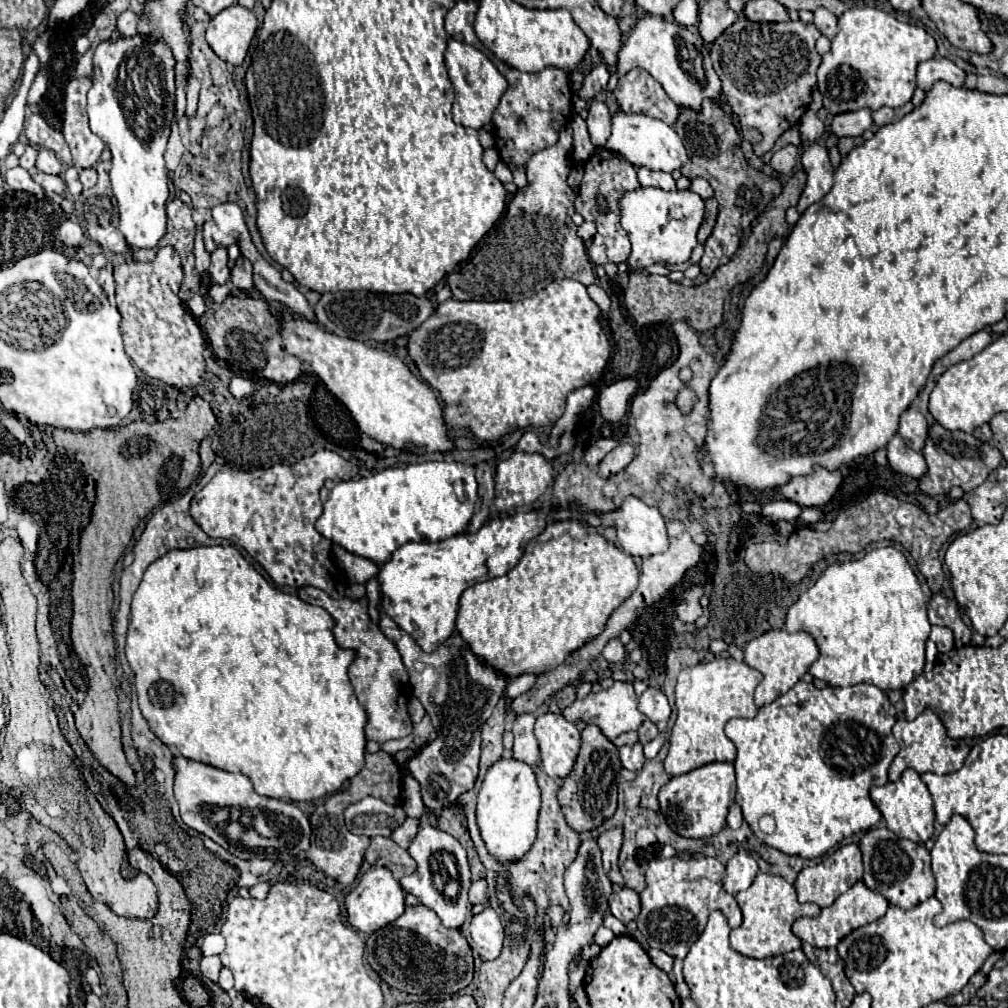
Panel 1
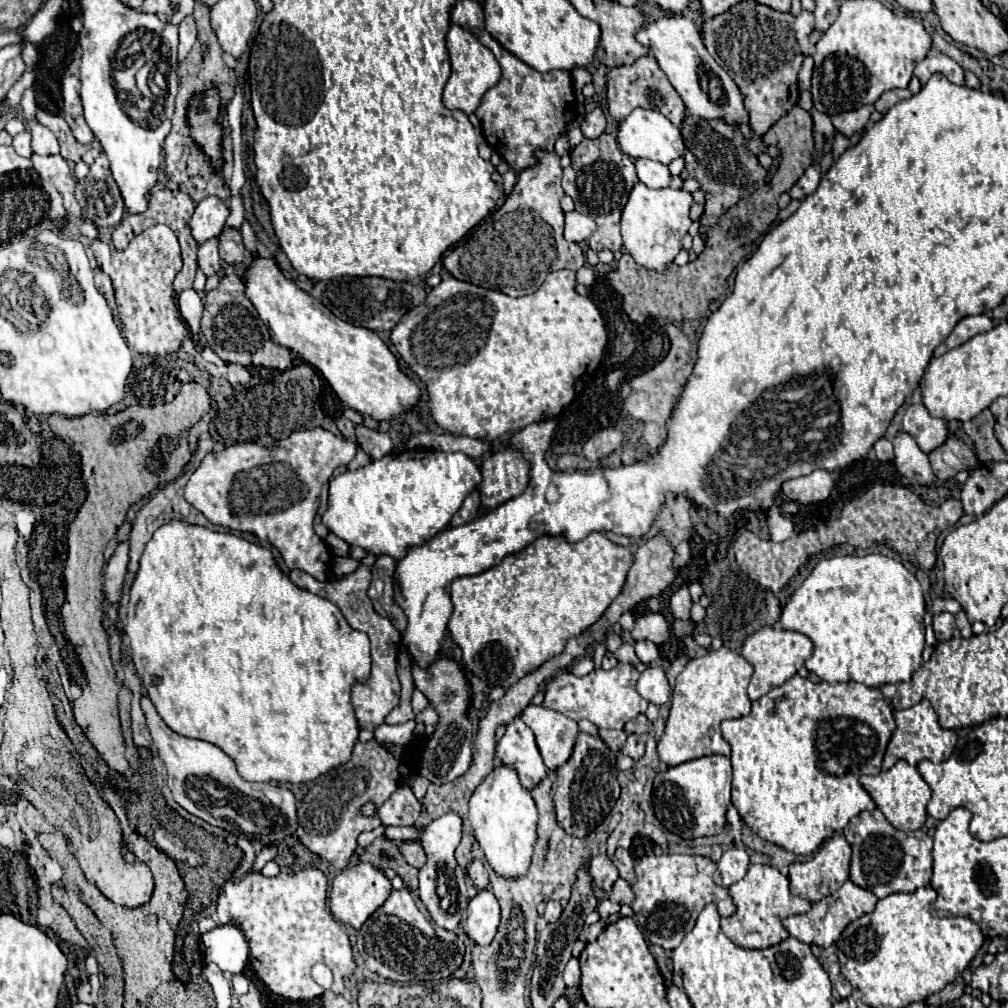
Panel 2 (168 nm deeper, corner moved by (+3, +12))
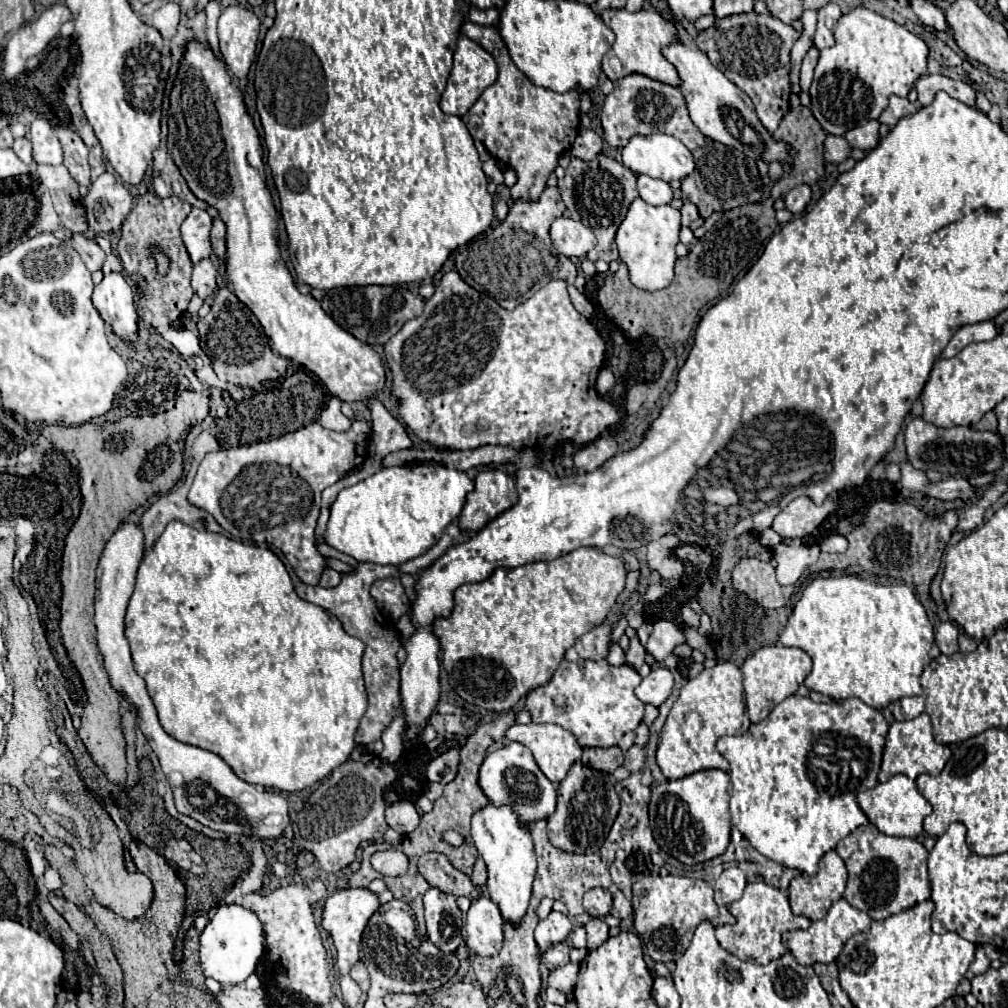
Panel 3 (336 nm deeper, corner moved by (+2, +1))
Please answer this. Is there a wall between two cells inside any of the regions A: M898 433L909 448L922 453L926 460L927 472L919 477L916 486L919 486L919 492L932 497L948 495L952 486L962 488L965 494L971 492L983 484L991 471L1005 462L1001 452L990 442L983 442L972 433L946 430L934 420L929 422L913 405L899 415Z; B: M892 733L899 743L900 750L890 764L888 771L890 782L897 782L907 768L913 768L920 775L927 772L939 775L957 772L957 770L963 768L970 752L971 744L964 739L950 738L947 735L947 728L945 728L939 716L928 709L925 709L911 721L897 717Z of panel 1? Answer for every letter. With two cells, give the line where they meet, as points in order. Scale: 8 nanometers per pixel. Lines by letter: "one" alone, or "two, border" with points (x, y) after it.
A: two, border (929, 422), (921, 449), (922, 452)
B: one

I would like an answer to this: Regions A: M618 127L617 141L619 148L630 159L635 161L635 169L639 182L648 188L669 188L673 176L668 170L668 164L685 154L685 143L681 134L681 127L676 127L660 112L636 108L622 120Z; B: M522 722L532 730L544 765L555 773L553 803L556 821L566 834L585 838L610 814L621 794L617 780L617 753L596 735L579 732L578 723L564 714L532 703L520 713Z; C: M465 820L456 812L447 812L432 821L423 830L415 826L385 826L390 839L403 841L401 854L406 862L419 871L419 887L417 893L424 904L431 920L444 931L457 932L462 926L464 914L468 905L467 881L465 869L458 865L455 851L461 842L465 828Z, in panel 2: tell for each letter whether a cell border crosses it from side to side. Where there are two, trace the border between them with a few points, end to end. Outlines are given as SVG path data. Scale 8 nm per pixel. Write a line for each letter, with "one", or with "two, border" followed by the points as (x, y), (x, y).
A: two, border (634, 160), (638, 157), (644, 157), (667, 165)
B: two, border (579, 732), (571, 753), (554, 772)
C: two, border (404, 842), (406, 840), (416, 840), (422, 845), (426, 858), (424, 865), (418, 869)

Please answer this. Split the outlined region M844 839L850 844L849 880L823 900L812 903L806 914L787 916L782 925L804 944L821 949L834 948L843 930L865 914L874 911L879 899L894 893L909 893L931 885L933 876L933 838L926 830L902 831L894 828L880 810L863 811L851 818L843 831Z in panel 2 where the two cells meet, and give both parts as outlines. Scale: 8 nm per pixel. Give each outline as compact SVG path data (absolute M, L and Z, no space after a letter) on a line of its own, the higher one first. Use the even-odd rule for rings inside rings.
M880 810L863 811L851 818L843 831L850 844L849 880L883 899L894 893L909 893L931 885L933 838L926 830L902 831L894 828Z
M847 880L839 888L834 888L833 893L826 896L823 900L812 903L809 912L787 916L782 921L782 925L788 931L789 936L797 938L800 942L804 942L804 944L815 945L821 947L821 949L834 948L836 941L840 939L846 926L850 922L857 920L857 918L872 913L878 900L879 898L876 898L872 892L856 886L851 880Z

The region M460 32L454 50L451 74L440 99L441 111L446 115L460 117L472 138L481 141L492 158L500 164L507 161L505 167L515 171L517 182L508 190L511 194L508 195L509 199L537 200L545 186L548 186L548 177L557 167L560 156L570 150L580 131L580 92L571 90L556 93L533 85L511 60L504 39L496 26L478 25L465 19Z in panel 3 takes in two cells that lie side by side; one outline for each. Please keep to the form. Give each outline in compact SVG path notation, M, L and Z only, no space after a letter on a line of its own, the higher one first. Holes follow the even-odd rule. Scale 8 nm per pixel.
M465 19L460 32L486 49L498 66L495 84L485 88L473 107L460 118L472 138L481 141L492 158L500 164L507 161L505 167L517 174L517 182L508 190L509 199L537 200L548 186L548 177L557 167L560 156L570 150L580 131L580 92L556 93L533 85L511 60L496 26L478 25Z
M462 34L457 39L457 46L453 55L453 66L445 91L441 95L441 111L446 115L463 117L466 111L477 102L485 88L495 84L498 76L498 66L493 57L477 42Z

